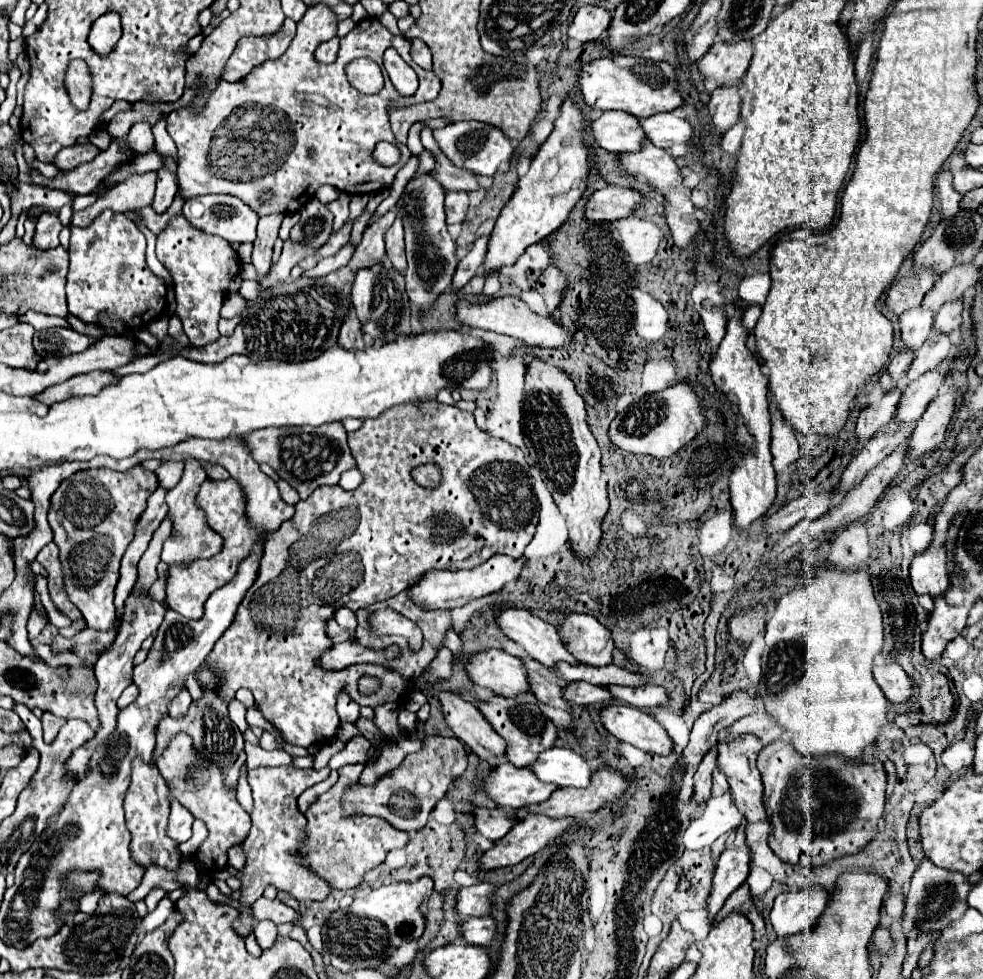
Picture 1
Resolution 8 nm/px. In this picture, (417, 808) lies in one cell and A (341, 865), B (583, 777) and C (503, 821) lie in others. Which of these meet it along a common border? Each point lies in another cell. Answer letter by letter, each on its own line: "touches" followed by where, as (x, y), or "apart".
A: touches (368, 814)
B: apart
C: apart

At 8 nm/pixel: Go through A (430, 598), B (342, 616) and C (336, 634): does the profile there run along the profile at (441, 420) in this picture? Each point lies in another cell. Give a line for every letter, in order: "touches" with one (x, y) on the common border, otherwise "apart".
A: touches (463, 568)
B: touches (338, 608)
C: touches (326, 631)

